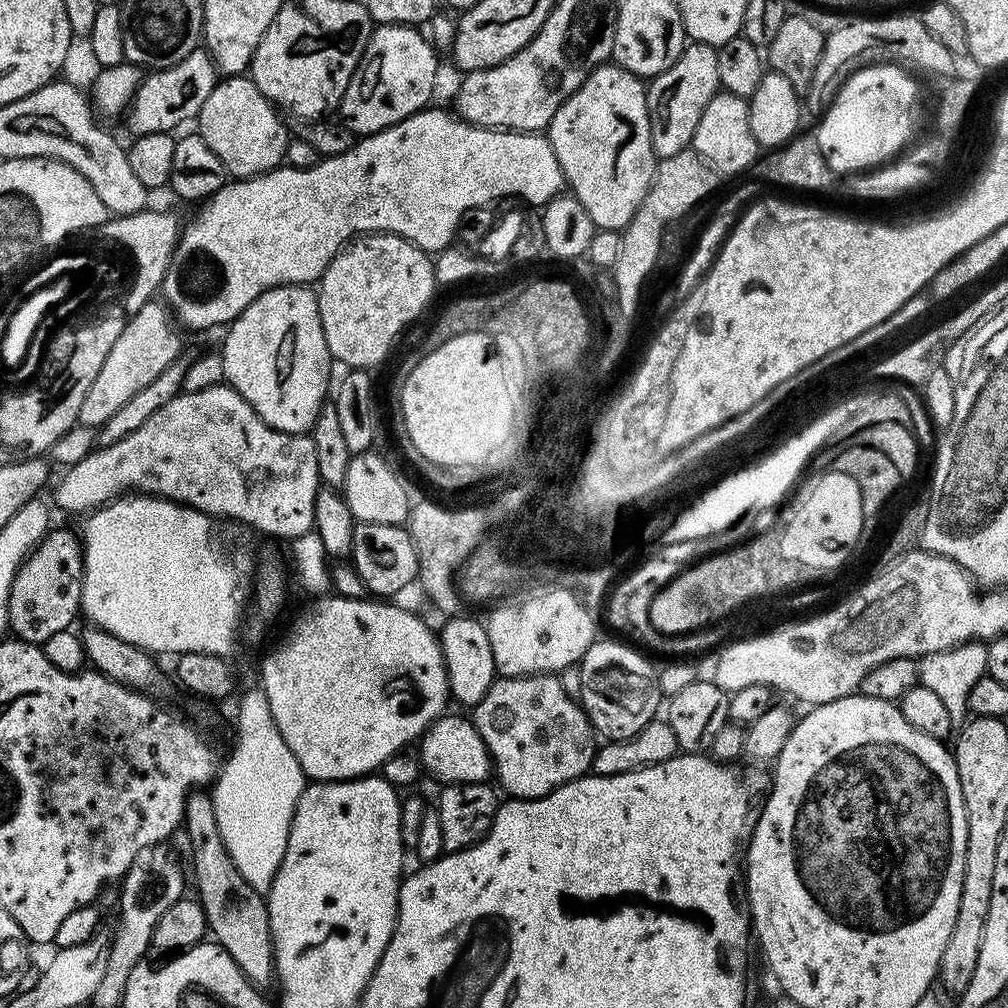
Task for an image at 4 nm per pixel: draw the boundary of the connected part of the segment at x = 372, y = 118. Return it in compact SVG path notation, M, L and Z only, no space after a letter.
M376 24L340 103L338 112L343 123L361 137L373 136L416 112L424 111L436 88L436 59L436 49L419 27Z

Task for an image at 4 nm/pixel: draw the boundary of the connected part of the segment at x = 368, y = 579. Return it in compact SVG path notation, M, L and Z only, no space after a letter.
M357 523L350 563L368 587L369 593L376 598L394 597L392 595L395 592L402 591L411 580L415 581L420 571L415 542L409 529L399 524Z

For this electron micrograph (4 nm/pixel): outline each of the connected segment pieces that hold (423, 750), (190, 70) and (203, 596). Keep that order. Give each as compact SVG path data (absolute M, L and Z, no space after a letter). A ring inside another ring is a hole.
M445 714L428 727L418 741L418 755L423 771L441 785L483 784L493 775L492 758L486 742L478 734L475 723L464 716ZM489 776L489 777L488 777Z
M198 47L182 62L169 68L152 70L141 79L132 107L126 113L128 128L132 134L154 134L155 132L172 132L179 124L187 120L195 121L202 110L202 102L210 98L210 90L218 82L218 69L211 54L203 47Z
M128 494L97 508L85 520L88 521L82 531L84 590L88 594L96 592L95 627L149 654L201 652L231 657L254 587L254 568L252 572L252 556L246 549L236 544L223 544L216 537L212 529L213 517L177 504L175 500Z

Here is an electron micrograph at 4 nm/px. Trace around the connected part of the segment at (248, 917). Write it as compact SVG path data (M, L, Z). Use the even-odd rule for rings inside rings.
M204 790L193 791L188 797L184 807L183 831L188 831L188 844L192 847L192 860L196 865L190 868L190 872L196 875L196 888L200 904L204 908L208 931L211 939L217 944L221 944L238 962L242 974L254 985L265 986L272 984L276 970L276 951L272 948L272 931L270 930L270 918L268 917L268 901L262 895L261 889L252 888L242 878L242 874L234 866L226 846L222 842L222 834L218 830L218 818L214 818L214 806L212 805L211 795Z

